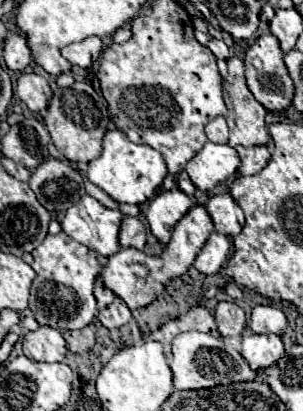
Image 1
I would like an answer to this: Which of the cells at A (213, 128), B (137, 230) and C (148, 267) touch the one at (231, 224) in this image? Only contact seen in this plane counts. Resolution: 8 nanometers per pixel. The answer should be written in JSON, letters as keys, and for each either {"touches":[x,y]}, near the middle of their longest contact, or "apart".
{"A":"apart","B":"apart","C":{"touches":[209,218]}}

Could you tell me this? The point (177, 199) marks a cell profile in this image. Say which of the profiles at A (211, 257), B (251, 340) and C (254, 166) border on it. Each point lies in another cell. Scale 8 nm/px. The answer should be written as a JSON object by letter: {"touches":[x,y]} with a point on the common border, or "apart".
{"A":"apart","B":"apart","C":"apart"}

